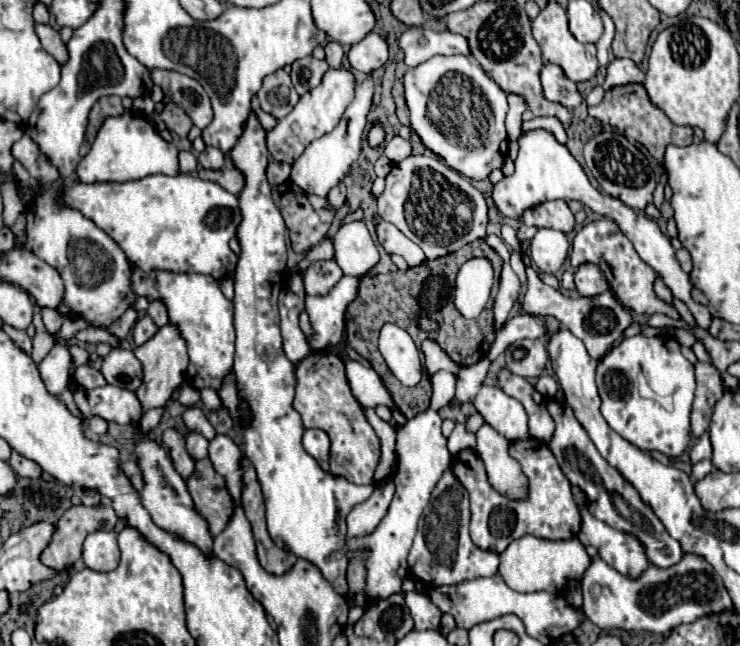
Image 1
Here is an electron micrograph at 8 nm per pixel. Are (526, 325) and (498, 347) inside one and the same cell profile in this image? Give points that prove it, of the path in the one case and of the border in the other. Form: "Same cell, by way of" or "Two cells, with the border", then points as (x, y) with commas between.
Same cell, by way of (512, 335)

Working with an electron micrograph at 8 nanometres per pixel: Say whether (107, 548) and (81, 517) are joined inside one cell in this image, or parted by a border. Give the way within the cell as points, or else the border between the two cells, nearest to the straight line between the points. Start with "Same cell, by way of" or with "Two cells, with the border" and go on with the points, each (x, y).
Two cells, with the border (80, 562), (80, 559), (83, 554), (83, 543), (88, 534), (96, 532), (96, 530), (110, 531), (114, 529)

